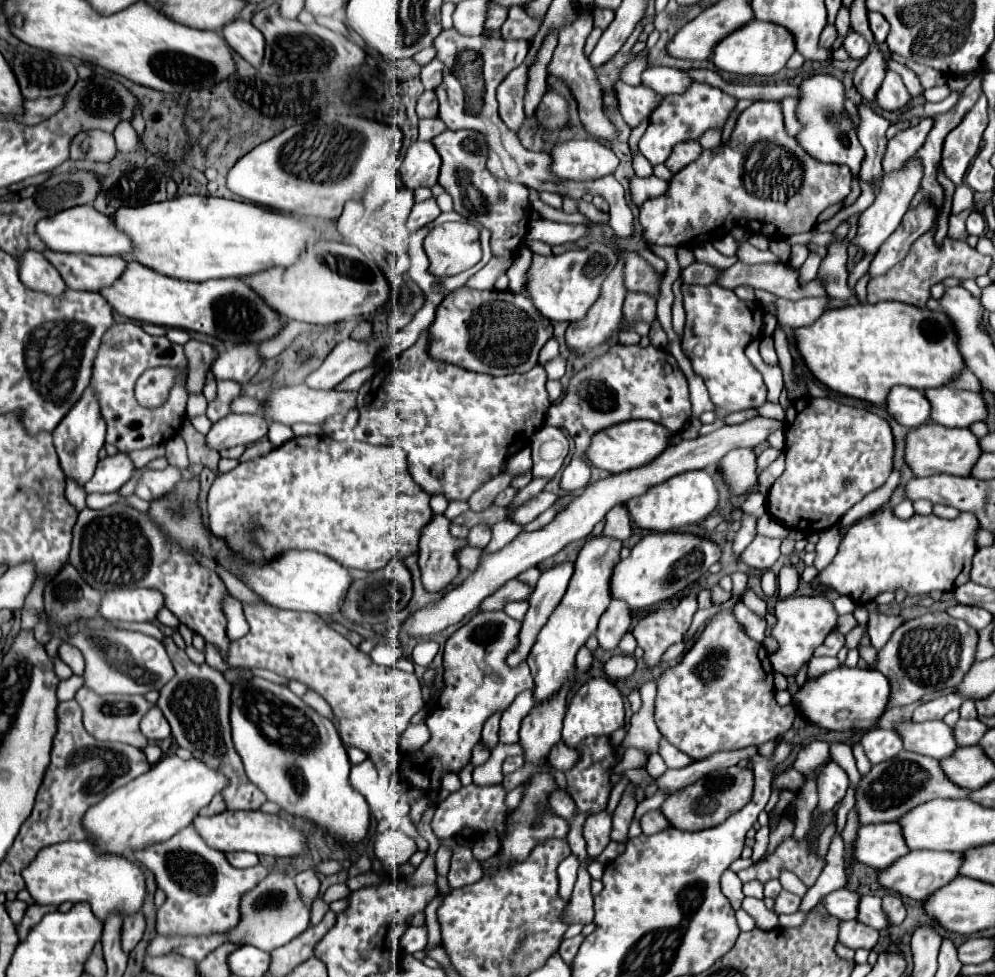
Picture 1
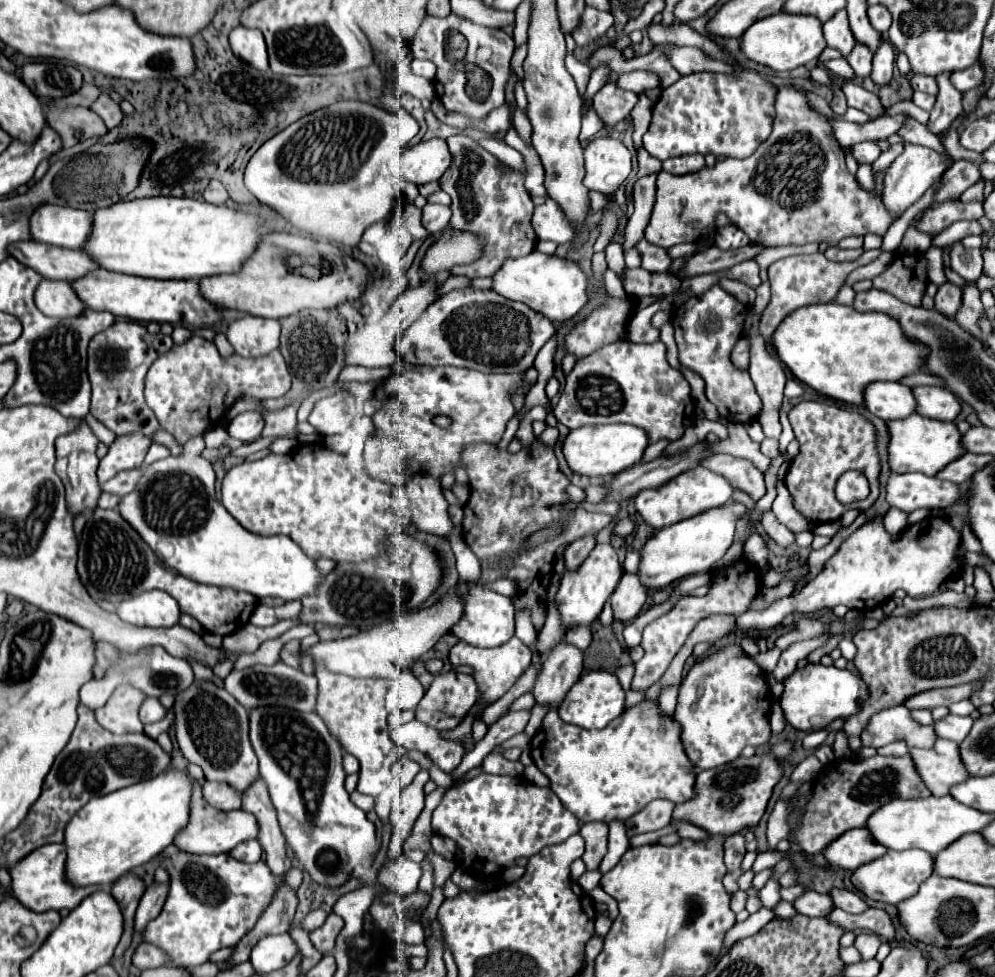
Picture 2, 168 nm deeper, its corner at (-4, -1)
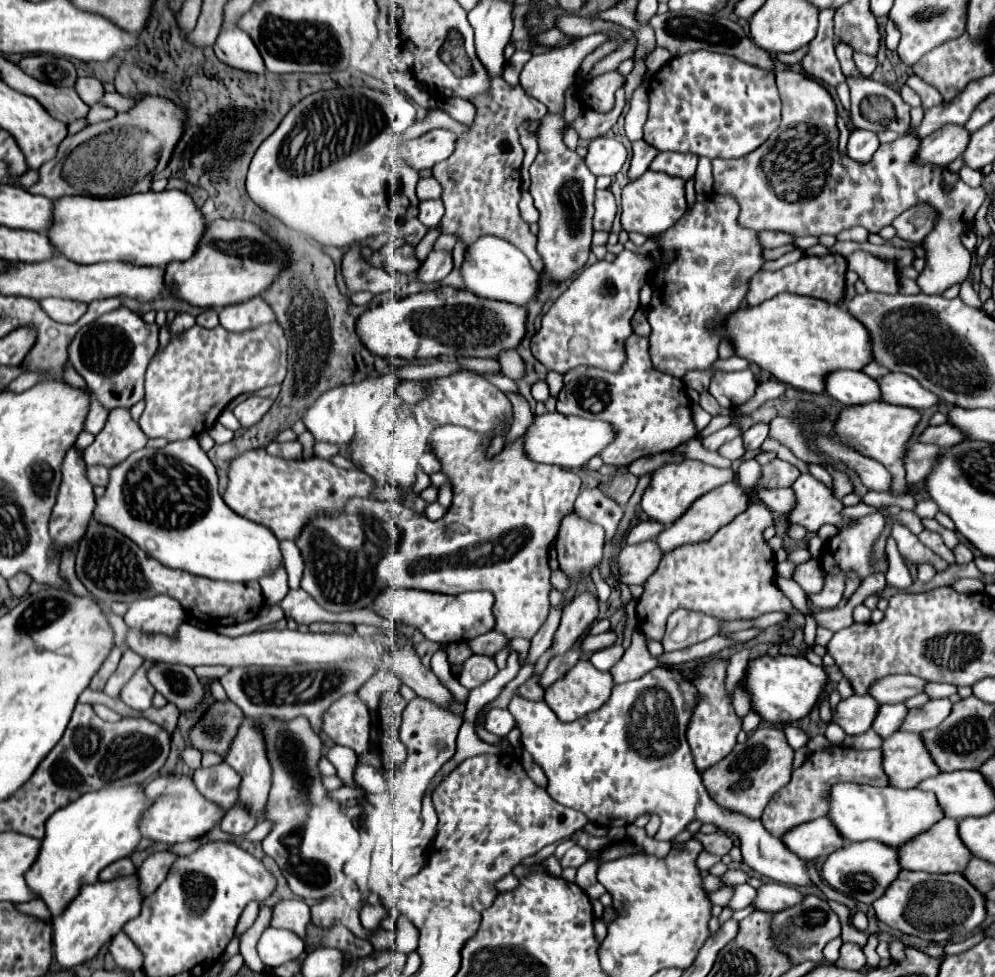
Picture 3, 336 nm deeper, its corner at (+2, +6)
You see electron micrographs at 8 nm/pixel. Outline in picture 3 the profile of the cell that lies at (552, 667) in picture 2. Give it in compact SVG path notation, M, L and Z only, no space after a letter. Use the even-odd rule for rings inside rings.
M583 592L579 596L575 596L563 610L563 618L561 624L553 636L553 644L551 644L551 652L553 656L565 654L569 652L579 638L589 630L589 626L593 624L593 620L597 618L597 598Z

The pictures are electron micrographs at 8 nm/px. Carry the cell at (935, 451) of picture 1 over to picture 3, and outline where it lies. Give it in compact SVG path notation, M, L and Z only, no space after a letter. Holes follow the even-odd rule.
M879 400L879 402L845 408L837 420L837 436L843 440L843 444L851 446L853 450L861 452L863 456L881 462L893 474L891 495L899 495L905 491L905 486L907 486L905 450L909 448L919 422L921 422L919 410L913 410L907 406L895 406L895 404Z

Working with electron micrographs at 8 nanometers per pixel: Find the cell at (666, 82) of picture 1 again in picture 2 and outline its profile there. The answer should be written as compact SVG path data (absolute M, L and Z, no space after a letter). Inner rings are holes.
M631 71L631 73L623 73L617 79L617 87L625 89L625 91L633 91L633 93L643 93L645 89L655 89L659 87L659 77L655 73L647 73L647 71Z

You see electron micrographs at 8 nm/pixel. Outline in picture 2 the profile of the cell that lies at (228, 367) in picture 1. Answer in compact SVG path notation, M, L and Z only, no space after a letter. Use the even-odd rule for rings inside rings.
M245 315L227 327L227 339L235 353L243 357L259 357L279 347L281 325L275 319Z

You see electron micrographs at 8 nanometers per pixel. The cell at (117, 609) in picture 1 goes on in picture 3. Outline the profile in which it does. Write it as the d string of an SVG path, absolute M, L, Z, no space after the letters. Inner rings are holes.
M159 594L151 598L141 598L129 604L129 610L125 612L125 622L129 628L137 628L141 632L161 632L161 634L173 634L181 622L187 620L185 610L177 600Z

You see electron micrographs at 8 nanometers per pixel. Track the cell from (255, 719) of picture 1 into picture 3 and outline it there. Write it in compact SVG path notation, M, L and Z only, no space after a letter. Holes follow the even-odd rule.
M259 718L259 730L273 770L265 816L273 828L263 840L263 850L281 866L289 888L297 896L321 900L343 886L343 866L359 848L359 832L345 814L343 802L329 798L321 782L319 760L325 746L321 736L313 732L309 720L295 718L281 722L277 718Z

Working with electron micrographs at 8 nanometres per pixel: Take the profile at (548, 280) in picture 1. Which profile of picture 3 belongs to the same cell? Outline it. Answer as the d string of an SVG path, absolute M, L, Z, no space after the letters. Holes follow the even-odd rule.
M483 236L473 246L469 246L469 250L465 252L461 274L465 286L473 294L511 302L511 304L521 304L521 306L527 306L531 300L537 298L541 284L541 274L531 268L527 256L513 244L493 236Z

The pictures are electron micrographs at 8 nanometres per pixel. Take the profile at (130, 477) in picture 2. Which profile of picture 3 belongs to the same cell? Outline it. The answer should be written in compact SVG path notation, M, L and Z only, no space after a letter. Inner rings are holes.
M89 466L87 476L89 476L89 480L93 480L95 486L107 486L109 484L109 468L105 468L105 466Z

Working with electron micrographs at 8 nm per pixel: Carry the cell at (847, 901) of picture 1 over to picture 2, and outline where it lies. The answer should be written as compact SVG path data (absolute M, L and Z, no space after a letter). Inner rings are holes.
M805 891L799 899L793 901L793 907L797 913L807 917L825 917L827 911L831 911L831 899L827 899L827 893L815 893Z

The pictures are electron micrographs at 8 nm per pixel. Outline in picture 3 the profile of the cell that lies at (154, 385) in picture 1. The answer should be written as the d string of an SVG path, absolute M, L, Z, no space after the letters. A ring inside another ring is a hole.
M273 322L273 324L263 324L263 326L259 326L259 328L255 328L255 330L247 330L247 332L243 332L243 334L227 332L227 330L223 330L221 326L207 330L207 328L195 324L193 328L181 332L179 336L173 336L171 342L169 342L165 348L161 348L161 350L153 356L153 360L149 362L149 368L147 368L147 374L145 374L145 412L143 412L141 420L139 420L139 426L141 426L141 430L145 432L147 438L167 438L167 440L185 440L185 438L193 438L193 436L197 436L197 434L209 430L209 428L215 424L217 416L225 410L225 406L227 406L235 396L245 394L245 392L253 392L253 390L265 388L265 386L281 384L283 378L285 378L285 372L287 372L287 340L285 340L283 330L281 330L281 326L279 326L277 322Z

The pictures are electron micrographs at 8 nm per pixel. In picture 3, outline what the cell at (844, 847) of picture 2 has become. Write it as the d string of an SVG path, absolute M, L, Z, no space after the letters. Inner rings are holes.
M819 818L793 828L783 842L803 860L825 858L829 852L835 852L847 844L847 840L841 840L841 832L833 828L829 818Z

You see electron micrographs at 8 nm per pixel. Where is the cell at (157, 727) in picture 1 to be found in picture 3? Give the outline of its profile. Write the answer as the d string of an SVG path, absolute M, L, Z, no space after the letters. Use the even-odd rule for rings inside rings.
M143 662L143 666L135 672L135 676L125 684L125 688L121 690L121 700L131 706L133 710L149 710L153 706L153 696L155 696L155 688L149 684L147 680L147 670L153 662Z

